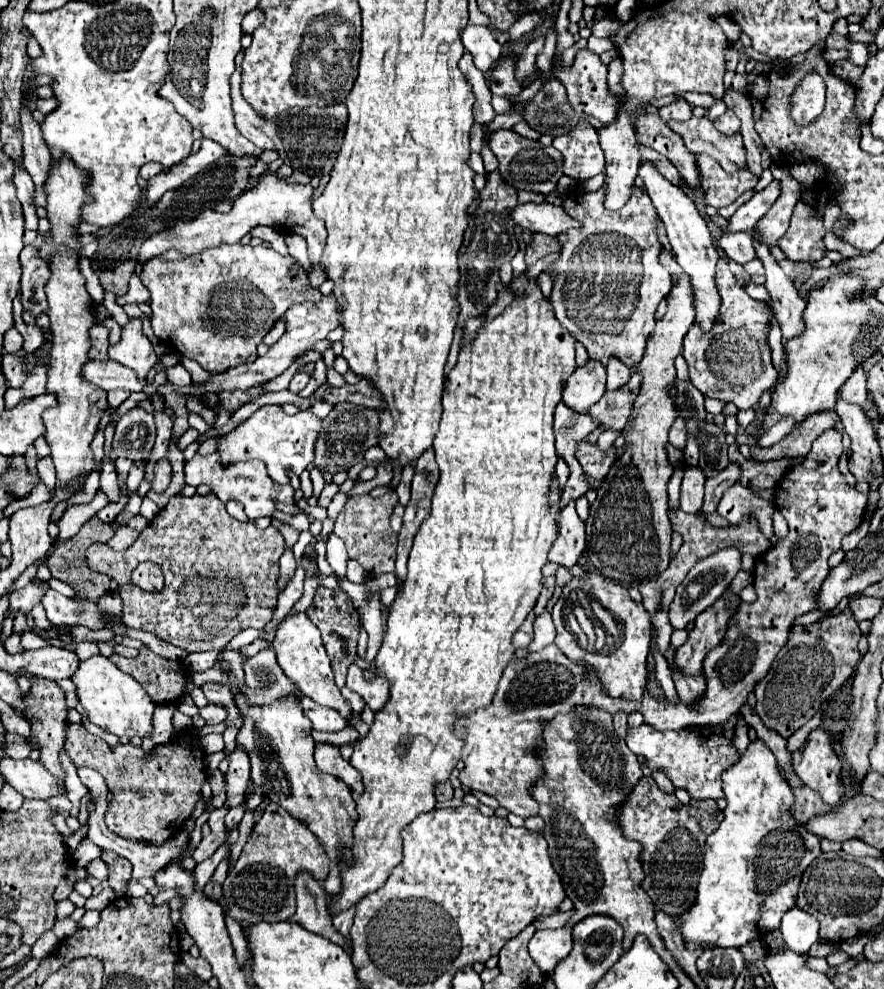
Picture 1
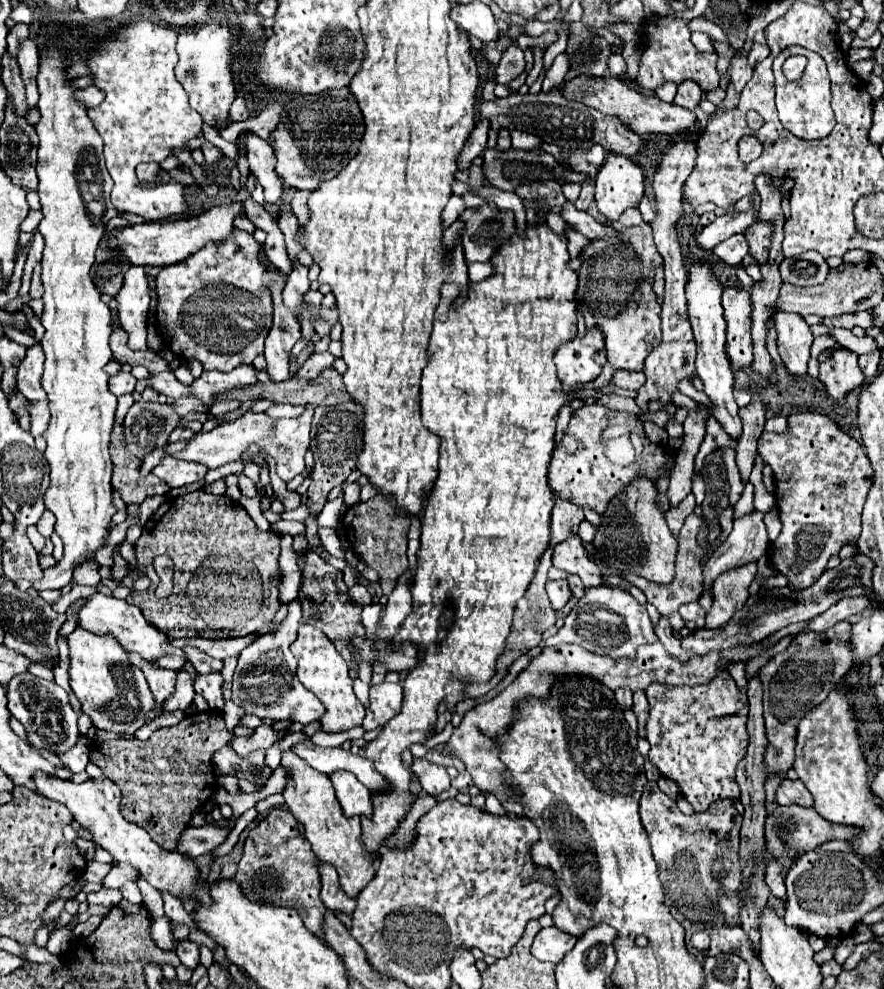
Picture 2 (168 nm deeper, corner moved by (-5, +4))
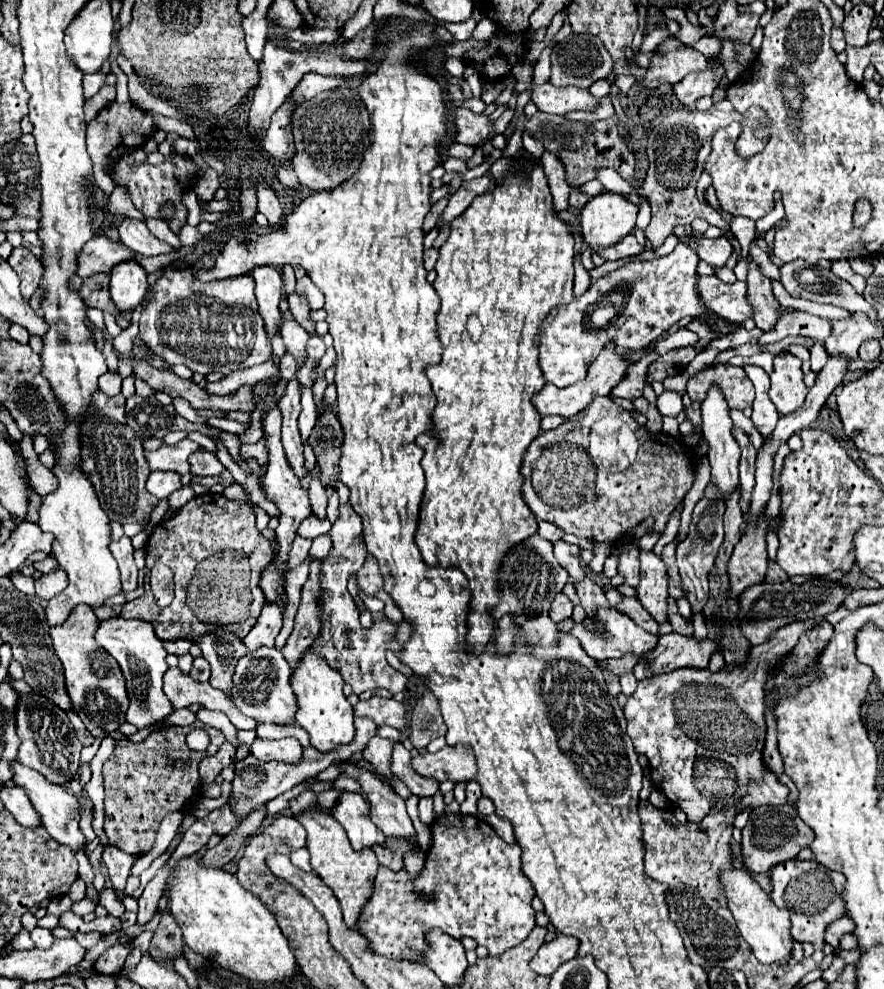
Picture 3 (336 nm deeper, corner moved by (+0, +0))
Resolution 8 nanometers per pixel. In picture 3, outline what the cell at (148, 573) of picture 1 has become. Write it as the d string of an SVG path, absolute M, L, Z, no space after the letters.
M155 563L151 569L151 589L159 607L169 607L173 601L173 573L167 565Z

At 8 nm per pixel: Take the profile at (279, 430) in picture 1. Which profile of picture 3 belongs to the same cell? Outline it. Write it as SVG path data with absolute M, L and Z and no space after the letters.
M183 439L177 445L161 445L157 451L147 453L147 461L151 471L177 471L187 475L191 471L189 457L201 449L195 441Z

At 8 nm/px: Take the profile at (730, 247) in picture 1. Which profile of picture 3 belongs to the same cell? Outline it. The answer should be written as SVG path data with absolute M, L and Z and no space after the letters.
M677 227L675 235L679 237L681 243L697 245L697 253L701 253L701 259L707 261L711 267L723 267L733 253L733 247L725 237L717 237L717 239L707 239L707 237L699 237L699 235L689 237L683 227Z

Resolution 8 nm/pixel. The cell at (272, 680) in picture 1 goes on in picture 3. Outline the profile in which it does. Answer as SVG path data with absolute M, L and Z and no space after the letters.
M259 647L257 651L247 653L239 659L233 675L231 701L243 715L253 717L259 723L291 725L299 711L299 701L291 689L289 675L291 667L277 647Z

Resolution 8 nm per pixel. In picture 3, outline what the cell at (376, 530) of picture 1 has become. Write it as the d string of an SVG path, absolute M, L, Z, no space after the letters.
M367 555L365 563L361 565L361 569L357 571L357 579L359 579L359 587L363 589L365 595L375 597L377 591L383 589L383 577L379 571L377 561L373 559L373 555Z

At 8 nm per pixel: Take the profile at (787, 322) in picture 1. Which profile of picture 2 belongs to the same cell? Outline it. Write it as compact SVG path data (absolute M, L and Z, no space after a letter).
M776 313L776 331L778 331L778 353L782 363L790 371L792 377L806 377L808 375L808 359L810 359L810 345L812 333L804 319L794 313Z

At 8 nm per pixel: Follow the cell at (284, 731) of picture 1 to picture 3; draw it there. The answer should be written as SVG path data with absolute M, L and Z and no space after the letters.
M307 809L307 811L299 813L295 819L307 831L307 849L311 853L311 865L313 865L315 873L325 881L327 887L333 889L335 897L341 903L345 923L349 927L355 927L357 917L361 913L361 907L371 897L373 877L379 867L373 849L371 847L361 849L361 851L351 849L351 843L345 837L345 829L329 813L323 813L321 809Z

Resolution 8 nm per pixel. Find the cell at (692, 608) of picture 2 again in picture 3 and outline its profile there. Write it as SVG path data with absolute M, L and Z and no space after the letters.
M669 599L669 623L673 625L673 631L675 631L675 633L693 635L693 623L679 613L677 603L675 603L673 599Z

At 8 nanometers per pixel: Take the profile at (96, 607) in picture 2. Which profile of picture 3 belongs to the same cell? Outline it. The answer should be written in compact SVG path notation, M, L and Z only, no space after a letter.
M115 615L115 617L101 621L95 633L95 641L111 657L117 659L125 675L129 699L131 699L131 705L125 713L125 719L129 723L133 723L137 729L143 729L151 723L163 721L169 713L173 713L173 709L169 709L169 699L163 693L163 675L169 669L165 663L167 651L163 647L163 641L153 633L153 625L141 619L123 619L121 615Z

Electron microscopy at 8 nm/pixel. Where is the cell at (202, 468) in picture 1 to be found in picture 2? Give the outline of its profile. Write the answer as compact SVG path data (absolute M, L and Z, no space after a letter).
M164 457L162 463L152 469L152 473L156 477L160 477L160 481L164 481L170 489L178 489L178 487L184 487L198 479L204 479L208 469L200 463L186 463L186 461L178 461L174 457Z

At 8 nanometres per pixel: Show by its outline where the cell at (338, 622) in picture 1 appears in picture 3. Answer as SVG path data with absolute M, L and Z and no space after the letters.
M297 537L297 541L293 541L293 549L289 551L289 567L291 569L299 567L309 557L309 549L311 549L311 541Z

